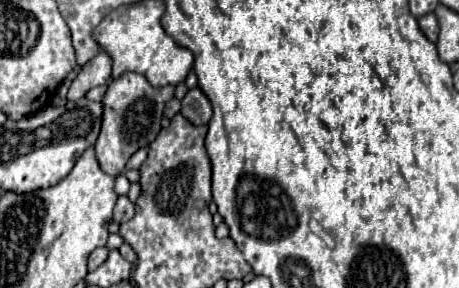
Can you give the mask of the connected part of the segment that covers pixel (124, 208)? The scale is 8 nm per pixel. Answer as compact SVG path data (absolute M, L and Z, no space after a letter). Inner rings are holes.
M119 196L117 204L115 204L115 214L113 214L113 220L117 224L125 222L125 220L131 220L135 214L135 202L131 202L127 196Z

